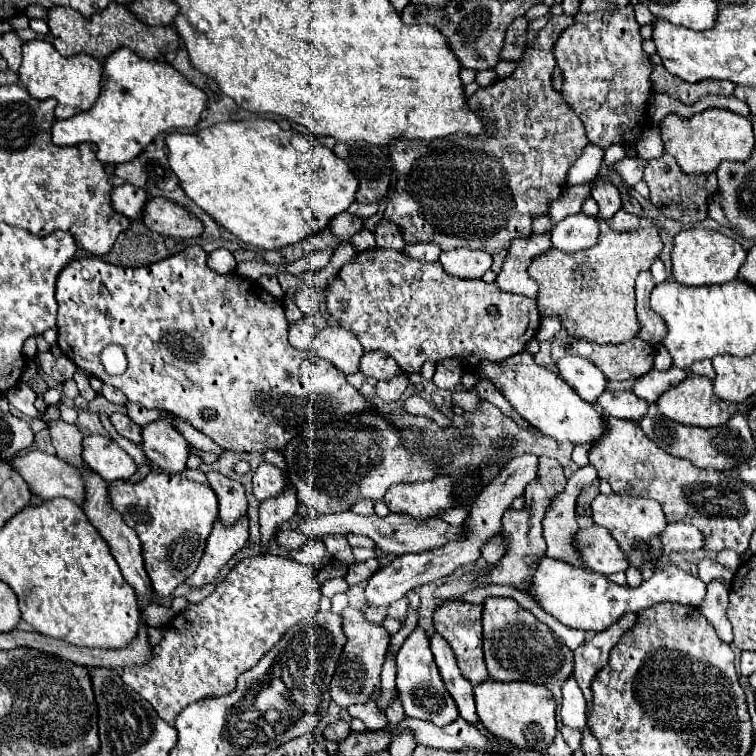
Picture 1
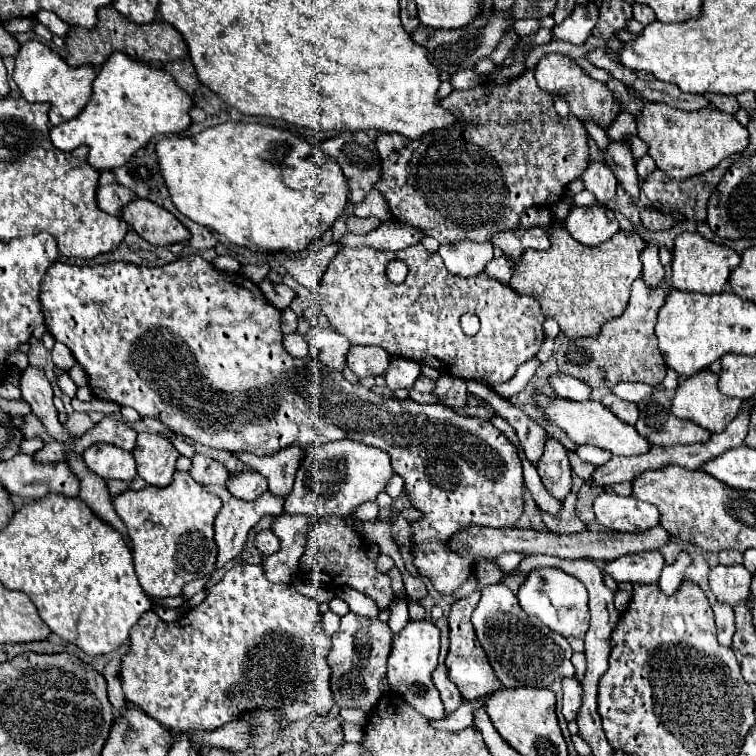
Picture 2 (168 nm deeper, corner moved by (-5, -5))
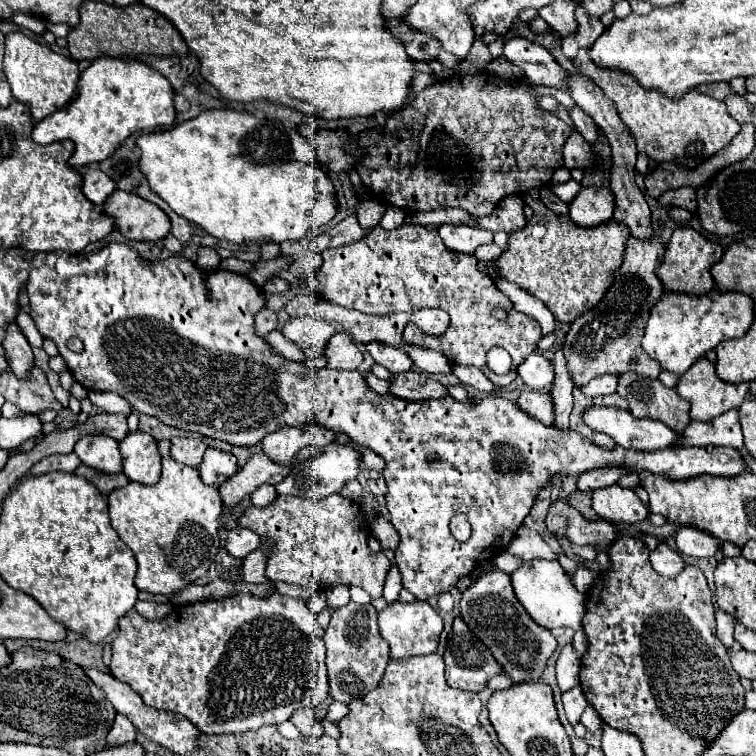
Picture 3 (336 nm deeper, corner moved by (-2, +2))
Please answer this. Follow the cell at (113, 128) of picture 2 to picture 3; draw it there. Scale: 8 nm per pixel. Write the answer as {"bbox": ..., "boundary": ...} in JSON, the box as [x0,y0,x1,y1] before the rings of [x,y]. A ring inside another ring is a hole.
{"bbox":[33,56,177,168],"boundary":[[[99,56],[81,74],[77,96],[65,108],[35,124],[33,140],[37,144],[53,144],[63,140],[75,142],[75,152],[69,162],[75,168],[103,162],[131,134],[155,126],[173,126],[177,118],[173,98],[175,90],[171,82],[155,68],[139,60]]]}

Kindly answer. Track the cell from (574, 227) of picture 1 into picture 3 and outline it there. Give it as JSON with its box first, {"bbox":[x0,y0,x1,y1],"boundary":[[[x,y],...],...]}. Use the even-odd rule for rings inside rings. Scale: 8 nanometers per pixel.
{"bbox":[569,188,613,228],"boundary":[[[583,188],[569,204],[569,216],[581,228],[595,228],[613,218],[613,194],[609,188]]]}

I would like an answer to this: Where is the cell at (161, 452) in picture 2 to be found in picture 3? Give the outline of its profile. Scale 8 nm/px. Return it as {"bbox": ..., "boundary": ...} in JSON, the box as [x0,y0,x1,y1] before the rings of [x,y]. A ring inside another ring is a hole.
{"bbox":[119,432,161,484],"boundary":[[[129,432],[119,442],[123,454],[123,474],[141,484],[157,484],[161,478],[161,454],[157,440],[145,432]]]}

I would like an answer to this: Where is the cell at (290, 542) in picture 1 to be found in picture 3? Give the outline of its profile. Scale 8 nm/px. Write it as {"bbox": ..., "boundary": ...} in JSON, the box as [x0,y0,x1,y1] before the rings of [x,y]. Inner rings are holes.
{"bbox":[219,528,259,558],"boundary":[[[233,528],[233,530],[219,530],[221,544],[229,550],[235,558],[245,558],[253,550],[259,548],[259,534],[251,528]]]}

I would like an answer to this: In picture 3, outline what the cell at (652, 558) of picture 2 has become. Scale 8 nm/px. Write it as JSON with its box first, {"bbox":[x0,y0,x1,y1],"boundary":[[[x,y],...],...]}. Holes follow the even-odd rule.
{"bbox":[649,542,685,576],"boundary":[[[661,542],[655,550],[651,550],[649,562],[653,570],[659,572],[661,576],[677,576],[685,568],[683,558],[675,550],[671,550],[665,542]]]}

